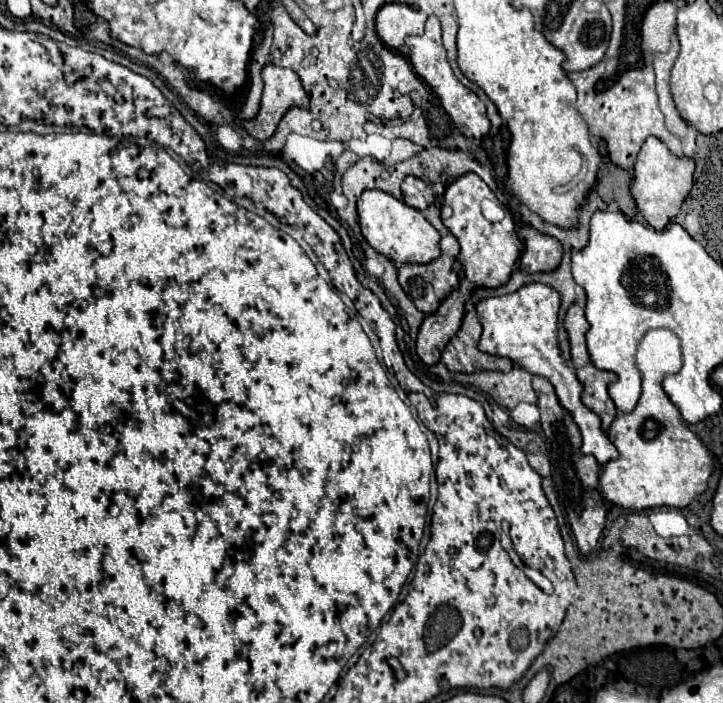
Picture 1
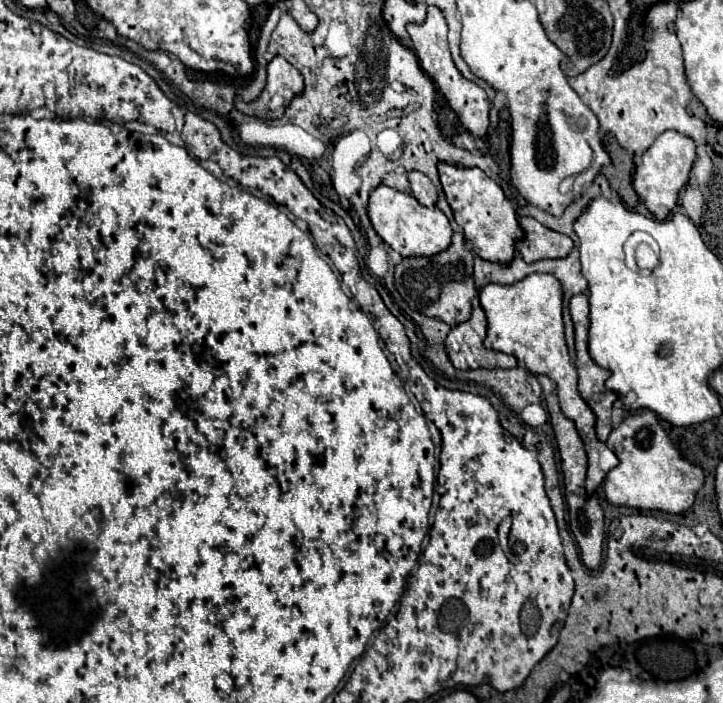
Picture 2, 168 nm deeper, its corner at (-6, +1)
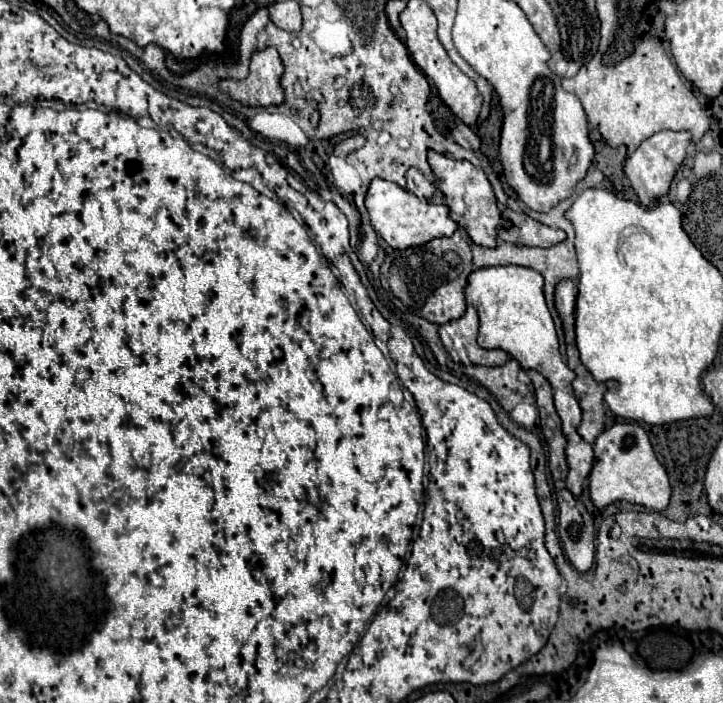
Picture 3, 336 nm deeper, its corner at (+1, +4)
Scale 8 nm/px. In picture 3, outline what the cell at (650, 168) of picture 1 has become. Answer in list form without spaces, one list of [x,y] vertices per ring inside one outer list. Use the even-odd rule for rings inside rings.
[[[663,130],[663,132],[657,132],[653,134],[651,138],[647,138],[645,142],[639,144],[639,148],[627,156],[627,162],[625,162],[625,174],[633,186],[633,190],[637,192],[641,204],[651,204],[655,198],[659,196],[665,196],[671,182],[673,182],[673,176],[677,172],[677,168],[681,166],[685,154],[687,154],[687,146],[691,142],[691,134],[689,132],[671,132],[671,130]]]

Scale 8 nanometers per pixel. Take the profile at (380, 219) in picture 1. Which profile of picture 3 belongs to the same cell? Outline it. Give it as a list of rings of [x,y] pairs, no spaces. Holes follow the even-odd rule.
[[[375,178],[367,190],[365,206],[371,216],[371,226],[375,232],[397,250],[405,250],[409,246],[421,246],[433,238],[451,236],[457,230],[457,222],[451,218],[451,212],[445,204],[421,202],[415,194],[399,188],[395,182]]]

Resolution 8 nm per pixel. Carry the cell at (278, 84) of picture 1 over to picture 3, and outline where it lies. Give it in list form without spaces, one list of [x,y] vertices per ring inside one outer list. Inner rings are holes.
[[[267,46],[253,52],[249,74],[245,80],[223,78],[219,80],[219,88],[245,106],[283,104],[285,96],[279,84],[281,74],[283,62],[279,58],[279,52],[273,46]]]

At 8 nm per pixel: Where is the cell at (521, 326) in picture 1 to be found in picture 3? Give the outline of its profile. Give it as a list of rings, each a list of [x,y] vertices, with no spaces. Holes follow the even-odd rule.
[[[515,264],[477,268],[469,274],[465,296],[467,302],[471,302],[479,312],[479,320],[481,320],[479,338],[477,338],[479,346],[487,350],[499,348],[509,352],[521,364],[521,368],[537,370],[553,386],[555,408],[563,420],[563,436],[567,438],[567,448],[565,448],[565,456],[569,464],[567,488],[571,490],[573,496],[579,496],[583,488],[583,480],[589,476],[593,466],[593,446],[587,444],[577,434],[577,426],[581,422],[581,408],[571,386],[575,374],[569,370],[569,366],[563,362],[559,354],[559,342],[557,342],[553,318],[547,310],[543,296],[543,276],[533,268],[515,266]]]

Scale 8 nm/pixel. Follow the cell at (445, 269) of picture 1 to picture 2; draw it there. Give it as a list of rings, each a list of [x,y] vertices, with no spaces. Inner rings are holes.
[[[456,229],[452,235],[452,245],[446,251],[432,257],[402,259],[402,263],[396,267],[396,289],[412,309],[454,327],[470,319],[472,299],[476,297],[472,265],[474,253],[466,243],[464,233]]]

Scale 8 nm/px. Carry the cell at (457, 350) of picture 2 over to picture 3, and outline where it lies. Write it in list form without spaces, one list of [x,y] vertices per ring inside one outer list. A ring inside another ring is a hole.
[[[473,306],[457,320],[441,325],[439,337],[455,363],[479,366],[501,366],[509,360],[503,350],[485,350],[477,344],[479,318]]]

